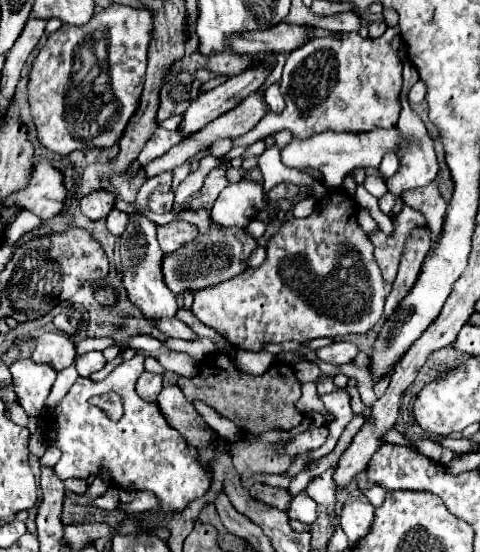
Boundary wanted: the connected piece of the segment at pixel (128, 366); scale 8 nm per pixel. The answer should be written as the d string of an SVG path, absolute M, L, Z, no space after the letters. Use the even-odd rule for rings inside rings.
M134 356L128 362L116 366L104 380L94 382L90 378L78 378L70 392L48 414L48 428L56 432L54 446L60 448L62 458L54 466L58 478L88 478L96 476L102 468L110 472L112 486L118 490L148 490L156 496L158 508L164 514L176 514L186 508L188 502L206 494L212 484L214 460L204 466L198 460L198 452L182 440L176 428L166 424L166 416L158 408L158 402L146 402L136 392L136 380L144 372L144 356ZM116 392L124 404L124 416L112 422L98 406L90 406L88 398L94 394Z

